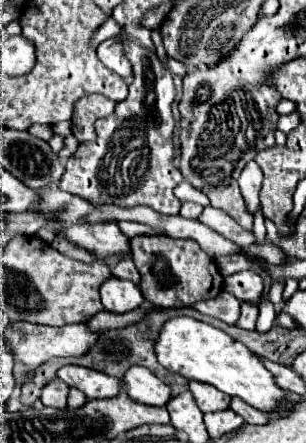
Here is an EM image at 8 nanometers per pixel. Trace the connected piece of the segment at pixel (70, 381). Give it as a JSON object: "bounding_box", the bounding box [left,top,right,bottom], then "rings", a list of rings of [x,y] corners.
{"bounding_box":[58,365,120,399],"rings":[[[64,365],[58,369],[58,379],[66,385],[80,389],[88,399],[102,399],[102,397],[116,397],[120,391],[120,379],[110,377],[102,371],[94,371],[88,367],[78,365]]]}

